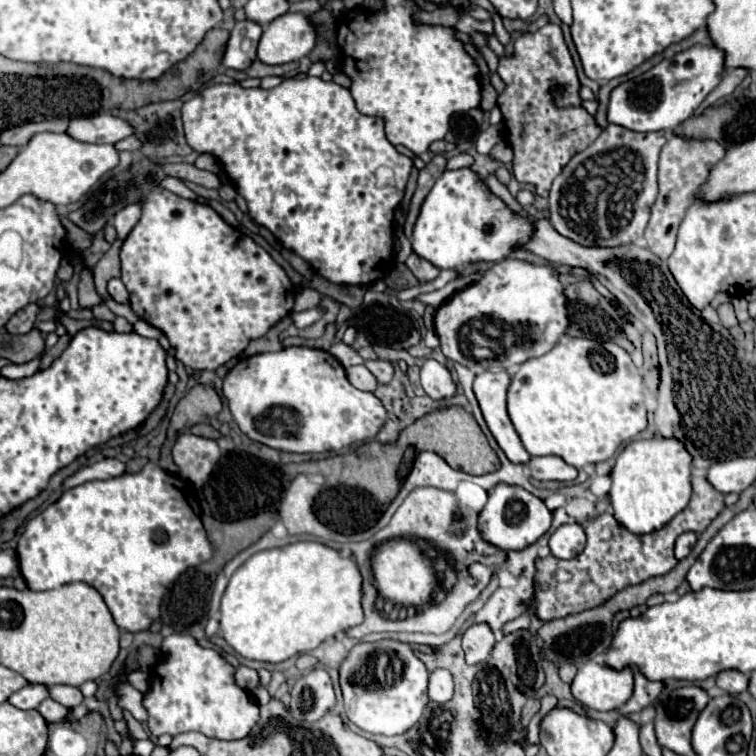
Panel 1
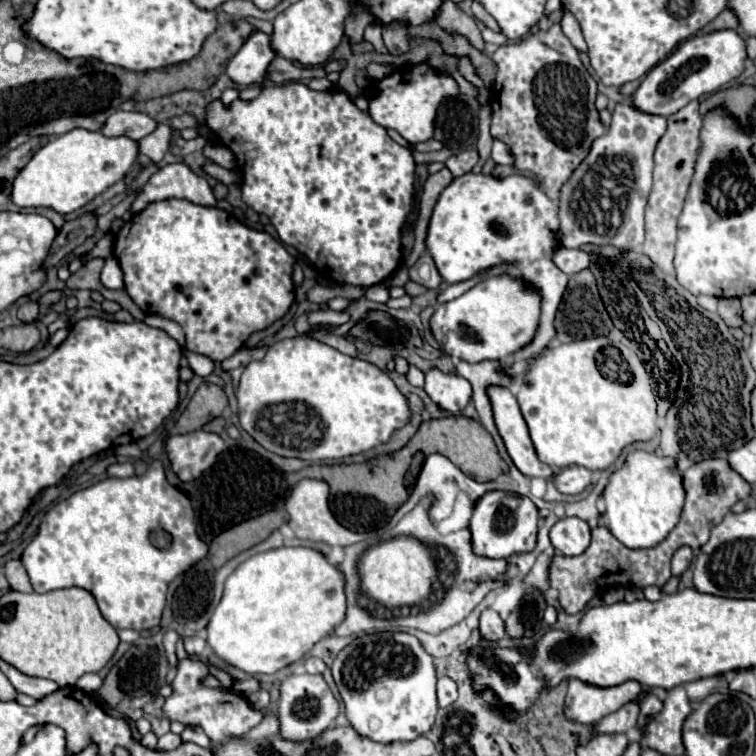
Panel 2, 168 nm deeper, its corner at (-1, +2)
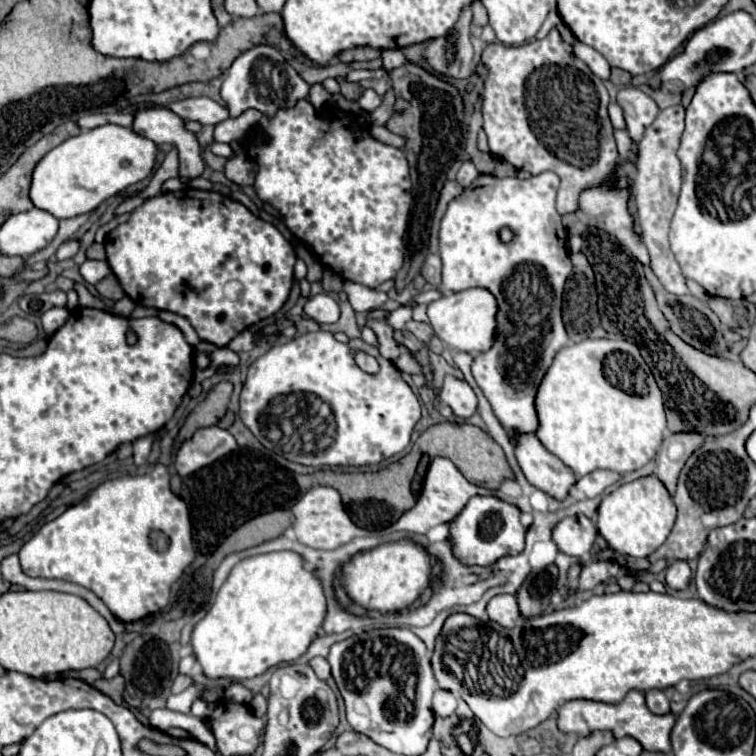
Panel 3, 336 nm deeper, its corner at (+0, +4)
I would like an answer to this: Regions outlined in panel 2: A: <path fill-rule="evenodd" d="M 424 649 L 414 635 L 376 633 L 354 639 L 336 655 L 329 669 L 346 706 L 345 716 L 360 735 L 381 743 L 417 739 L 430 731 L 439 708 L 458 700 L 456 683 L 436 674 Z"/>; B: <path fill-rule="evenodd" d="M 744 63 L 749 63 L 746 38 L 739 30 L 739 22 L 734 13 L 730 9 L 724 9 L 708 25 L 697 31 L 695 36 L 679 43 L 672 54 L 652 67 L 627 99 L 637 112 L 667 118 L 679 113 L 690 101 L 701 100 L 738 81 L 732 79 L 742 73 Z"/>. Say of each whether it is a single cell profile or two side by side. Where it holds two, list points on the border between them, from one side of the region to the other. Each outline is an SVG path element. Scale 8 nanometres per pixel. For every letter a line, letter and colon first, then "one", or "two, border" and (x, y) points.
A: two, border (438, 675), (436, 677), (436, 701), (439, 707)
B: two, border (738, 30), (723, 28), (696, 35)

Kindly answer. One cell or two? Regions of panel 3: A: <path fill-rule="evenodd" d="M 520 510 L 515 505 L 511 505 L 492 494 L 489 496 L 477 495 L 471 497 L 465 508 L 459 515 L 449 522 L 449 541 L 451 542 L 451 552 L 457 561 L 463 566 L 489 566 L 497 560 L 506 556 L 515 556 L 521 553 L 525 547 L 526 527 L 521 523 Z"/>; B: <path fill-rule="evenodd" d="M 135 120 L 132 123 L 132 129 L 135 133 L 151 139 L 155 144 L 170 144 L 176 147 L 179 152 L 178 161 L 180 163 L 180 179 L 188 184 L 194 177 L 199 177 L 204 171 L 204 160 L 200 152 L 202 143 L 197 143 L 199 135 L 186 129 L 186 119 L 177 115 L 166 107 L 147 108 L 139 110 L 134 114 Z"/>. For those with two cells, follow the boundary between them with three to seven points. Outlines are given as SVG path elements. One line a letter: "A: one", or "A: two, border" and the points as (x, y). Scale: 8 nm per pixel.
A: one
B: one

